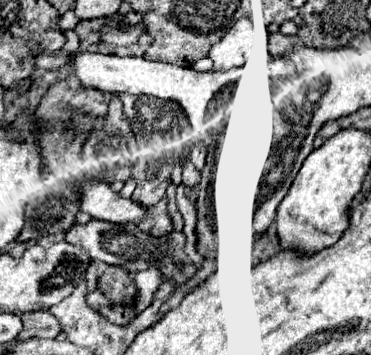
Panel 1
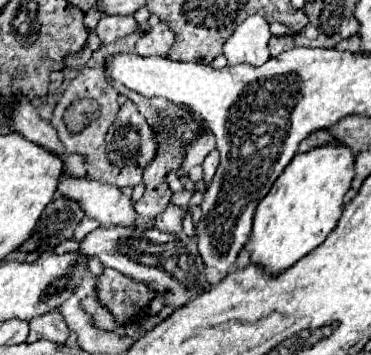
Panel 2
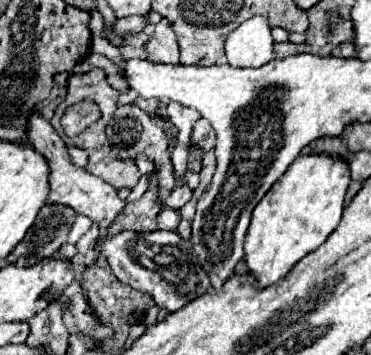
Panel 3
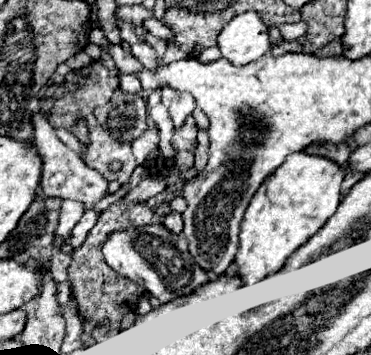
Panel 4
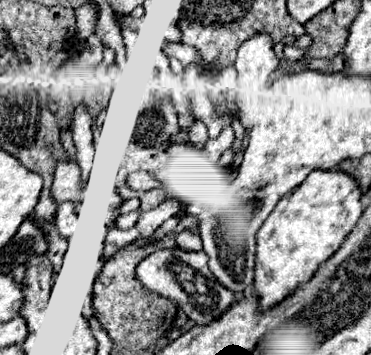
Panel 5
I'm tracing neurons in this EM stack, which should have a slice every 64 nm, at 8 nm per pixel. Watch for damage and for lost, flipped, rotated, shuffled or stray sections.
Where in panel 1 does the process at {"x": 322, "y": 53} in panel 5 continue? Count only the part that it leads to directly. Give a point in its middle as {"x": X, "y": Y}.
{"x": 331, "y": 19}

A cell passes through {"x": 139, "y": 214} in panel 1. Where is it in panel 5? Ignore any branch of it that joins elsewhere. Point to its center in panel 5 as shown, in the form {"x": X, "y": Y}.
{"x": 67, "y": 185}

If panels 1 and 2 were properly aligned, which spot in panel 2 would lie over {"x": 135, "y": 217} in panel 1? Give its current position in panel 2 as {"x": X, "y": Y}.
{"x": 147, "y": 221}

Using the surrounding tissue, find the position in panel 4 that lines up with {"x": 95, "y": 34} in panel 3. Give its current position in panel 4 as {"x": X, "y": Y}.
{"x": 90, "y": 24}

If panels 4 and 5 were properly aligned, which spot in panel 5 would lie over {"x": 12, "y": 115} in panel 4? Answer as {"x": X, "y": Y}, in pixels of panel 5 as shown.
{"x": 19, "y": 126}

